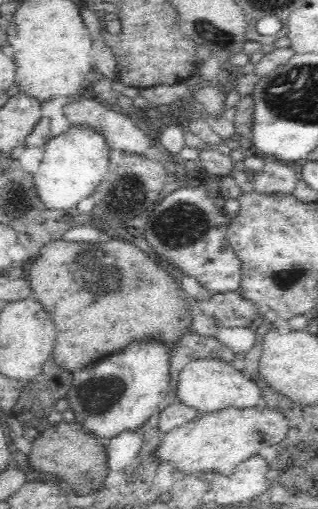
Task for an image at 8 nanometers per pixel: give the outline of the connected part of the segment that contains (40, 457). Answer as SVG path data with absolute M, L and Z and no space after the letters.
M60 420L50 428L40 432L32 441L32 449L28 454L31 467L42 476L73 477L73 475L87 475L87 477L105 477L111 473L109 456L107 455L107 439L87 430L83 422Z

